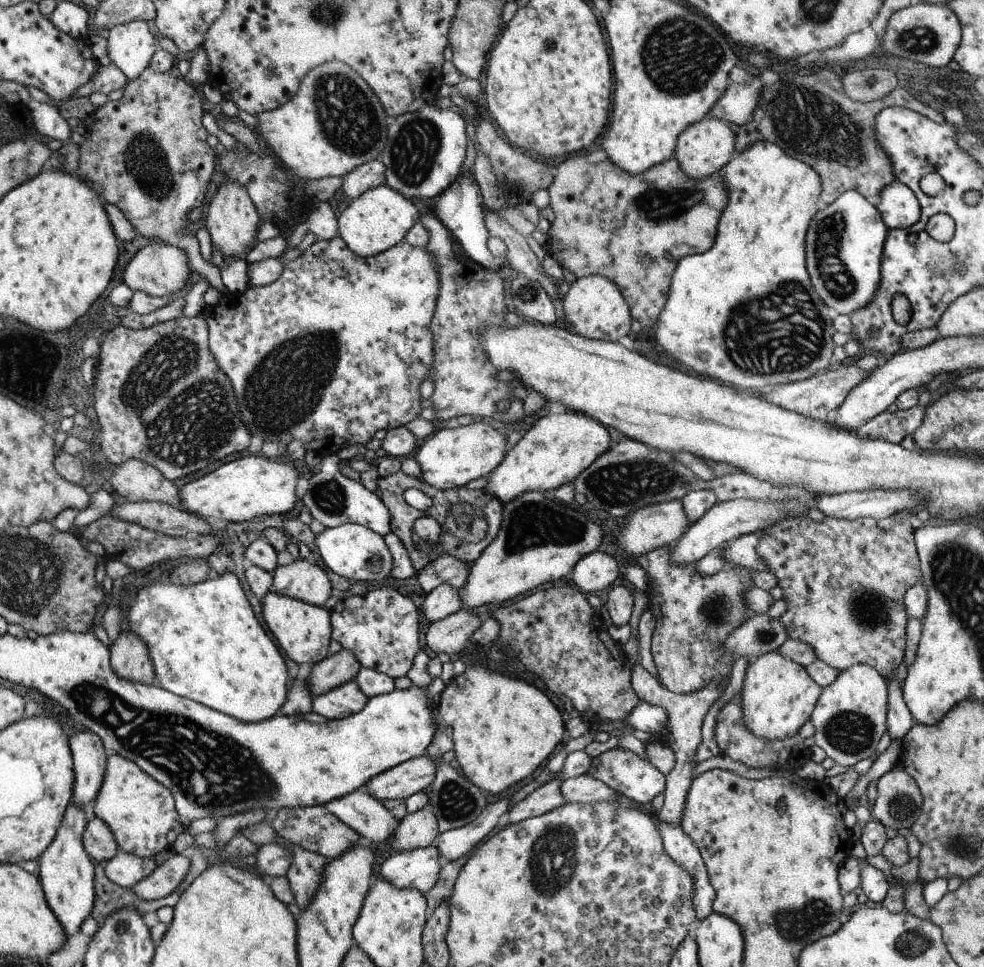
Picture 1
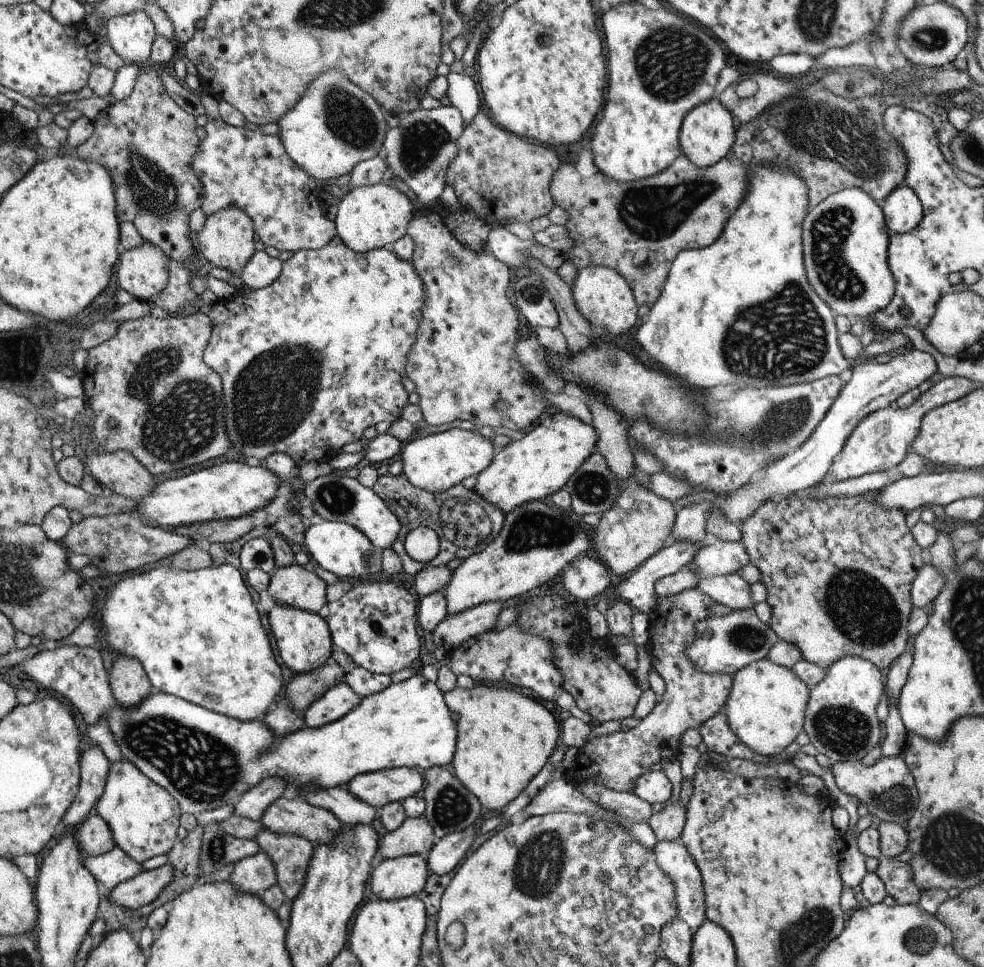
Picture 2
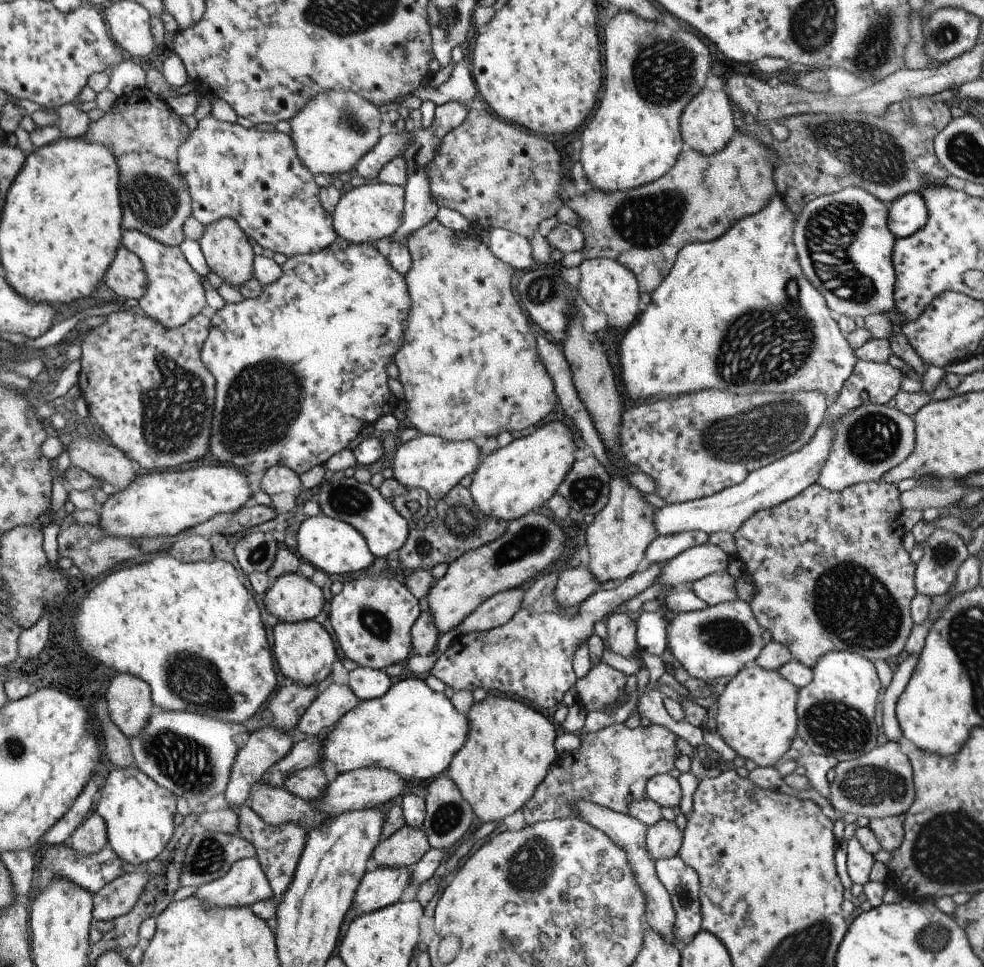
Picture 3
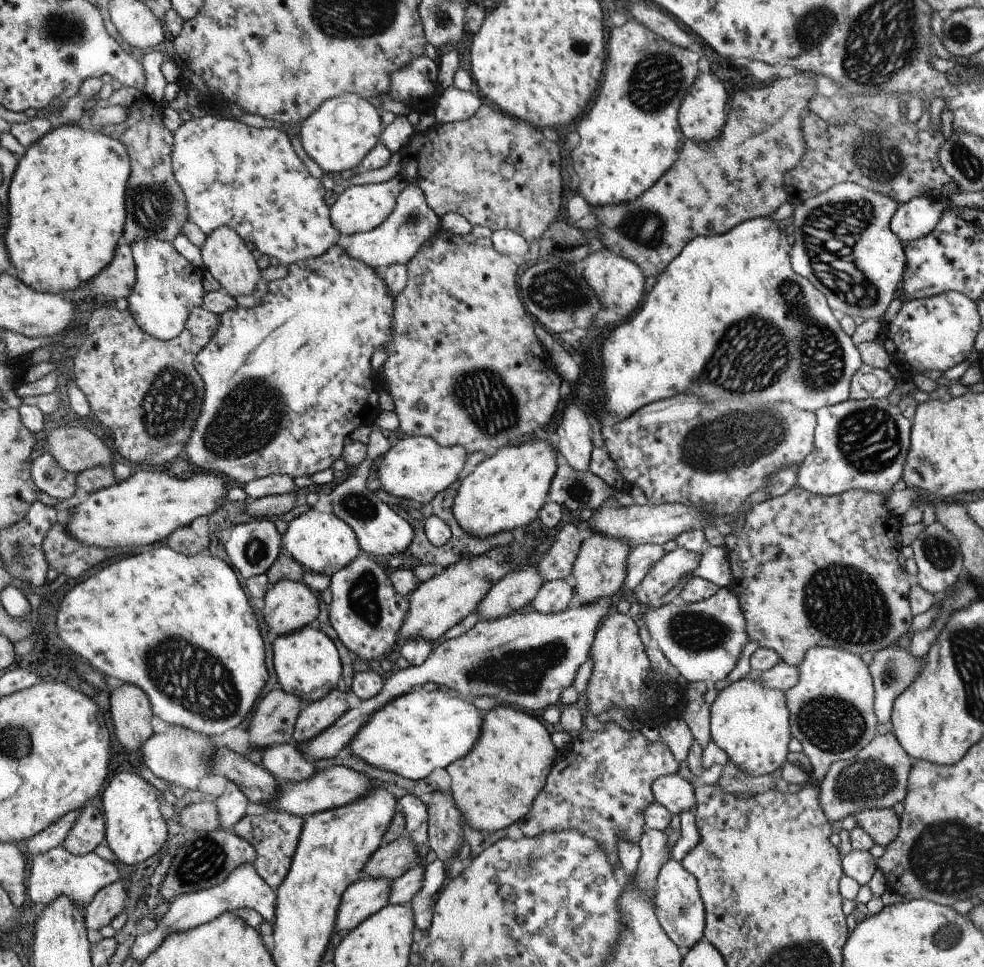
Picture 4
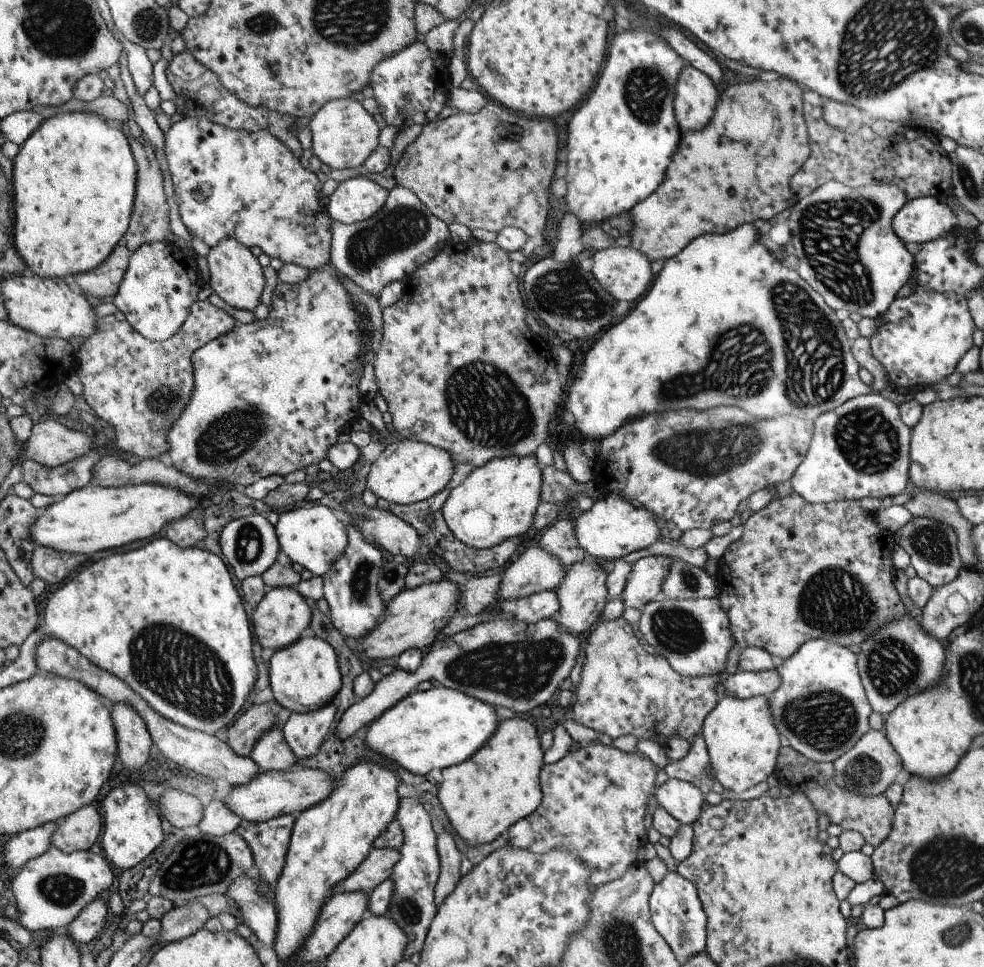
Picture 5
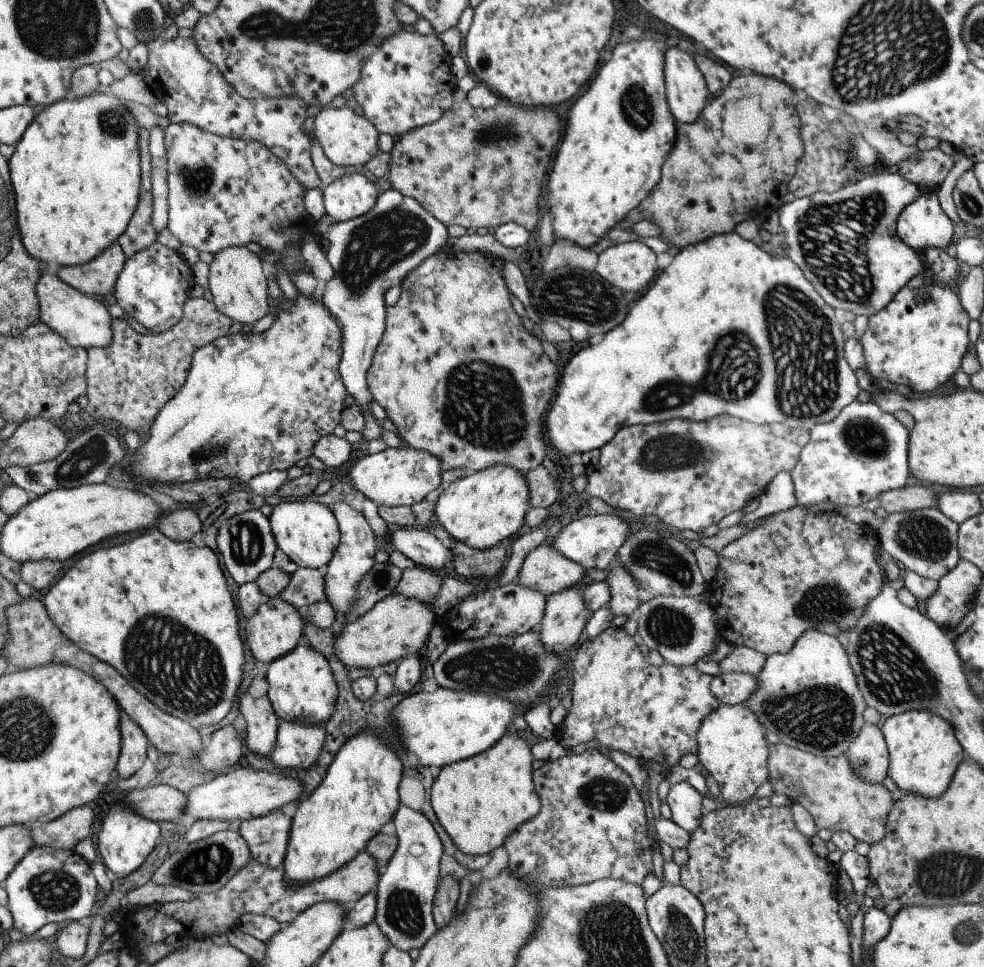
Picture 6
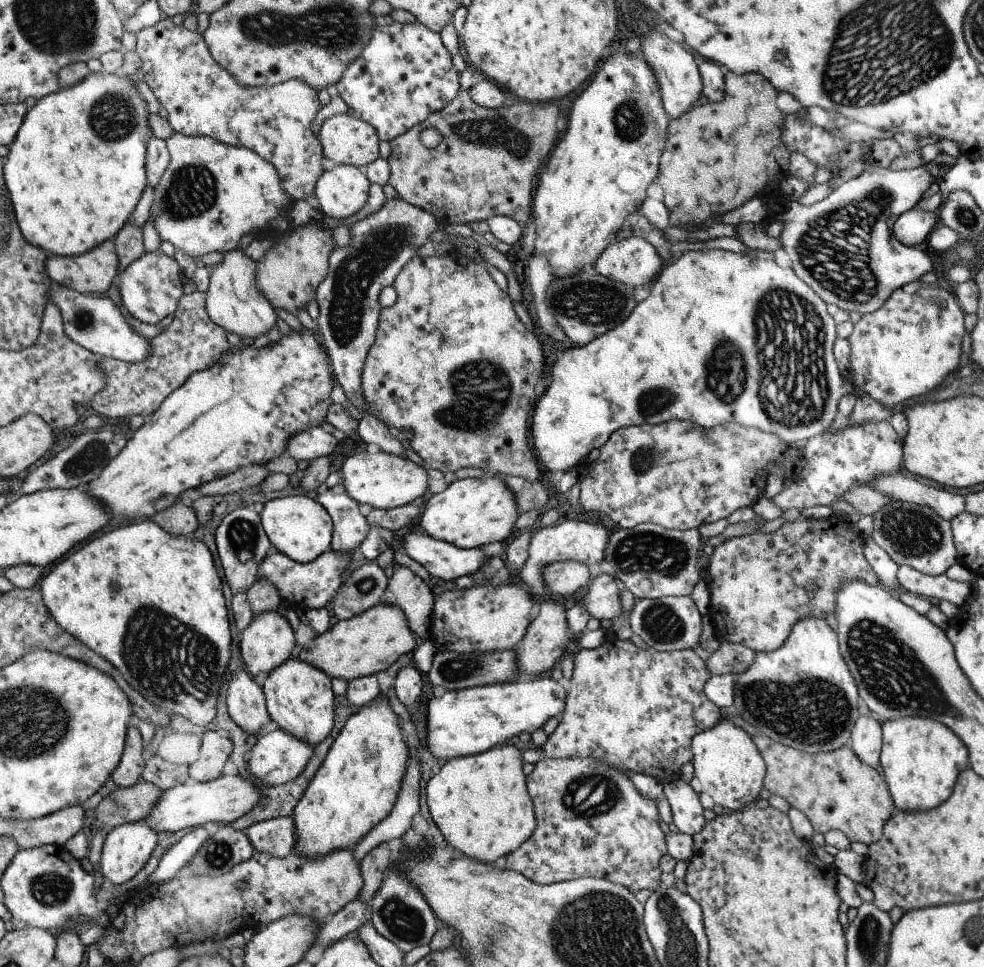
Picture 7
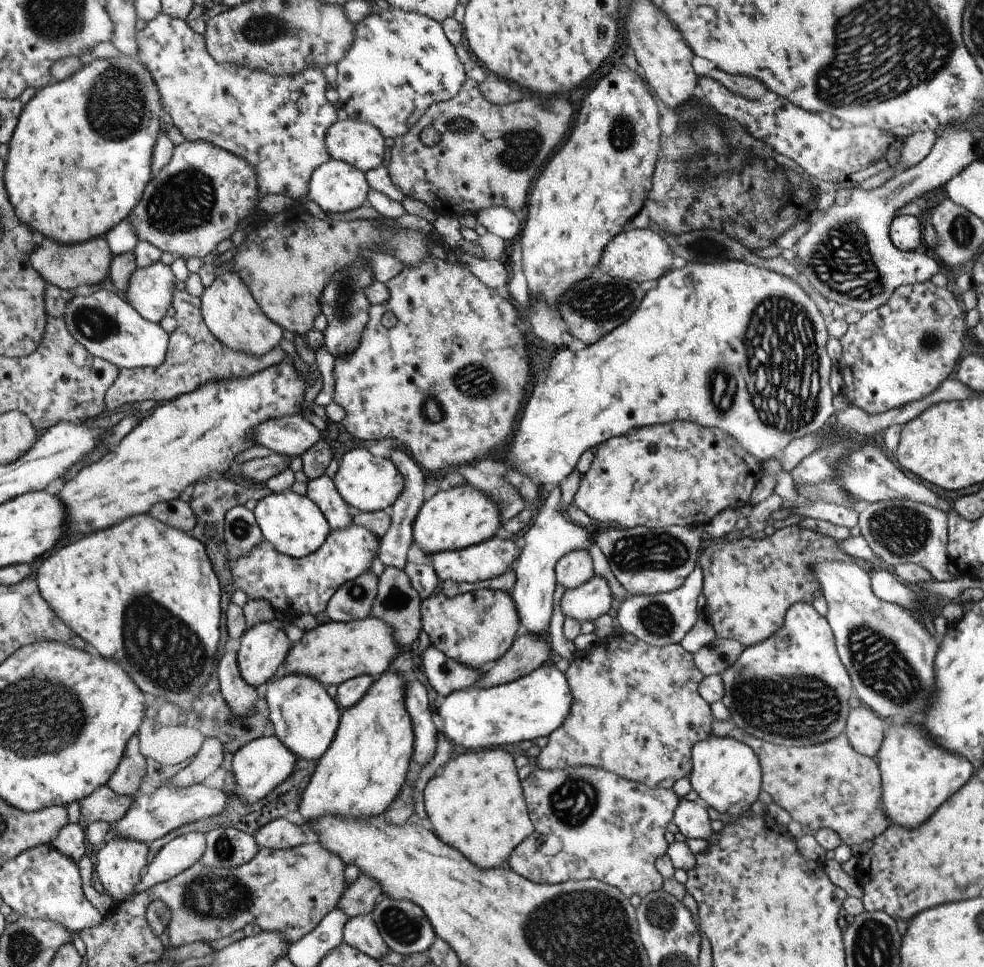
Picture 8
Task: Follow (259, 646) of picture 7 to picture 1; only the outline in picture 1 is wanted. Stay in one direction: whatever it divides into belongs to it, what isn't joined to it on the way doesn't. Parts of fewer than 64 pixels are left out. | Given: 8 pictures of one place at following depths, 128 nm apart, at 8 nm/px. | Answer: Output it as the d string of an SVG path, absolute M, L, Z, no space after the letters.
M300 557L288 565L278 565L273 584L276 593L316 606L324 606L332 592L328 574L320 566Z

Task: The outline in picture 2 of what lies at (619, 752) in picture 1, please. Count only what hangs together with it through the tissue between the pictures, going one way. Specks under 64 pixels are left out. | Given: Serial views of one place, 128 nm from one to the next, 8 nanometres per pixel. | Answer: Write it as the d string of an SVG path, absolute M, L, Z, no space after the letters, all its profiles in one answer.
M662 770L646 771L633 784L633 792L648 804L666 802L671 798L673 784Z

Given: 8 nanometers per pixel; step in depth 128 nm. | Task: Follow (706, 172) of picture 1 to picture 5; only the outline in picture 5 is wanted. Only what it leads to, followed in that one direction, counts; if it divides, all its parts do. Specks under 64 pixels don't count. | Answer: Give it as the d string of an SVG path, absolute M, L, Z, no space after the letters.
M685 64L676 80L674 94L674 116L679 129L702 130L712 120L718 103L717 84L701 70Z

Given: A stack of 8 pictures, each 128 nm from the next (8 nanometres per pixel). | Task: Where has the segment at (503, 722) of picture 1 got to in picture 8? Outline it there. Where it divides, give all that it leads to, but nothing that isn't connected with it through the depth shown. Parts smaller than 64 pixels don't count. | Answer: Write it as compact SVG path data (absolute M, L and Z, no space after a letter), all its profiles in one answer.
M503 748L466 751L455 760L449 760L442 774L434 776L427 782L423 792L425 811L428 815L427 825L442 842L460 850L470 862L481 869L499 867L508 860L514 849L534 832L535 826L529 817L523 786L520 786L515 759Z

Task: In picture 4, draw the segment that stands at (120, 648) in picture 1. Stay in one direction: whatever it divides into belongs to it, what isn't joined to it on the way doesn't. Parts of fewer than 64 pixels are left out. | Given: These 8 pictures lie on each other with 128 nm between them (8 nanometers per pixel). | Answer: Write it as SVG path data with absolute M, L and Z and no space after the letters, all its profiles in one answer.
M113 683L110 694L110 716L118 742L131 754L138 757L138 750L152 734L152 709L148 697L139 686L130 683Z

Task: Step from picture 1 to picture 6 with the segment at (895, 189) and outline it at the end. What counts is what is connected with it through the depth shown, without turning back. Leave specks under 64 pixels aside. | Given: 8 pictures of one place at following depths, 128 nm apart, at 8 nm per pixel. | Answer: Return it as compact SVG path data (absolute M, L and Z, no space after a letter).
M921 192L897 219L898 237L919 253L924 248L947 249L958 233L955 224L942 211L934 192Z

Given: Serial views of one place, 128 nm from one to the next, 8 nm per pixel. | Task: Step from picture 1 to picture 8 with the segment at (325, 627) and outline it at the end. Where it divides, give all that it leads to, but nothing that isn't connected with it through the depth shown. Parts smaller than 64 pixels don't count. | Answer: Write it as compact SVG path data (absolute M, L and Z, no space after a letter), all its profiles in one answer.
M278 673L267 683L264 697L270 713L266 714L274 725L275 735L298 759L319 760L332 744L337 734L338 704L328 696L322 682L310 675Z

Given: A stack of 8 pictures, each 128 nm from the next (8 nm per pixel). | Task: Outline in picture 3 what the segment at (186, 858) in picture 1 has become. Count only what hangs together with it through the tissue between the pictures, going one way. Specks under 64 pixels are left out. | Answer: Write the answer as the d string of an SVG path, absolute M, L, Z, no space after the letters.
M126 873L106 885L95 897L94 920L114 920L128 914L149 881L148 873Z

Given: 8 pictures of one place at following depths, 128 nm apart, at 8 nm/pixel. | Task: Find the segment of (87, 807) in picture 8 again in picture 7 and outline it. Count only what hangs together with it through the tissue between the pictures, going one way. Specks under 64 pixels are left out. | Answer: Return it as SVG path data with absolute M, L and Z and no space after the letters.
M146 781L128 788L118 787L95 808L97 824L111 830L124 823L144 821L162 794L160 787Z

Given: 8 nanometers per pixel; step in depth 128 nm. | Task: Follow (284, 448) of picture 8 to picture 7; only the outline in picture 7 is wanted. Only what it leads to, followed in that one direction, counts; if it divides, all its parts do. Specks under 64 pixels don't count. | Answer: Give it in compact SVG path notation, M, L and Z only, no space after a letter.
M322 427L308 429L297 433L290 441L287 452L298 461L306 459L316 461L327 457L338 448L340 442L332 433L325 432Z

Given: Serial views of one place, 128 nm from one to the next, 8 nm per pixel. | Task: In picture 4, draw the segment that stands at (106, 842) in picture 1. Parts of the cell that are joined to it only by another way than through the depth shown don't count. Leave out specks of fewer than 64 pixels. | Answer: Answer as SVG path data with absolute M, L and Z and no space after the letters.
M84 806L62 845L75 855L85 855L92 853L102 840L104 840L102 812L94 806Z

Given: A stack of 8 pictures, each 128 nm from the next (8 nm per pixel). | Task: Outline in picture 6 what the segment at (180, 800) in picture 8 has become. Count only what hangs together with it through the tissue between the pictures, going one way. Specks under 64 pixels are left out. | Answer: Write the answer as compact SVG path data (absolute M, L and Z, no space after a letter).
M237 766L186 792L184 815L193 816L195 820L251 820L281 810L282 806L298 800L302 790L304 784L298 778L286 776L283 772L276 774Z

